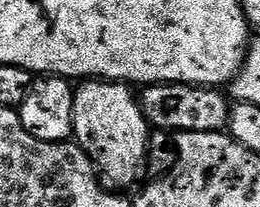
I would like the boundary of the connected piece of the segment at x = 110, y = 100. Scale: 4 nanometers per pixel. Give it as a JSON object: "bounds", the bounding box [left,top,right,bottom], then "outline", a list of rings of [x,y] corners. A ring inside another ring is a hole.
{"bounds":[74,79,152,191],"outline":[[[86,79],[74,91],[74,137],[76,144],[88,155],[94,164],[98,182],[104,189],[126,191],[134,180],[139,180],[146,154],[150,151],[152,126],[142,113],[142,107],[135,90],[121,81],[100,81]]]}

